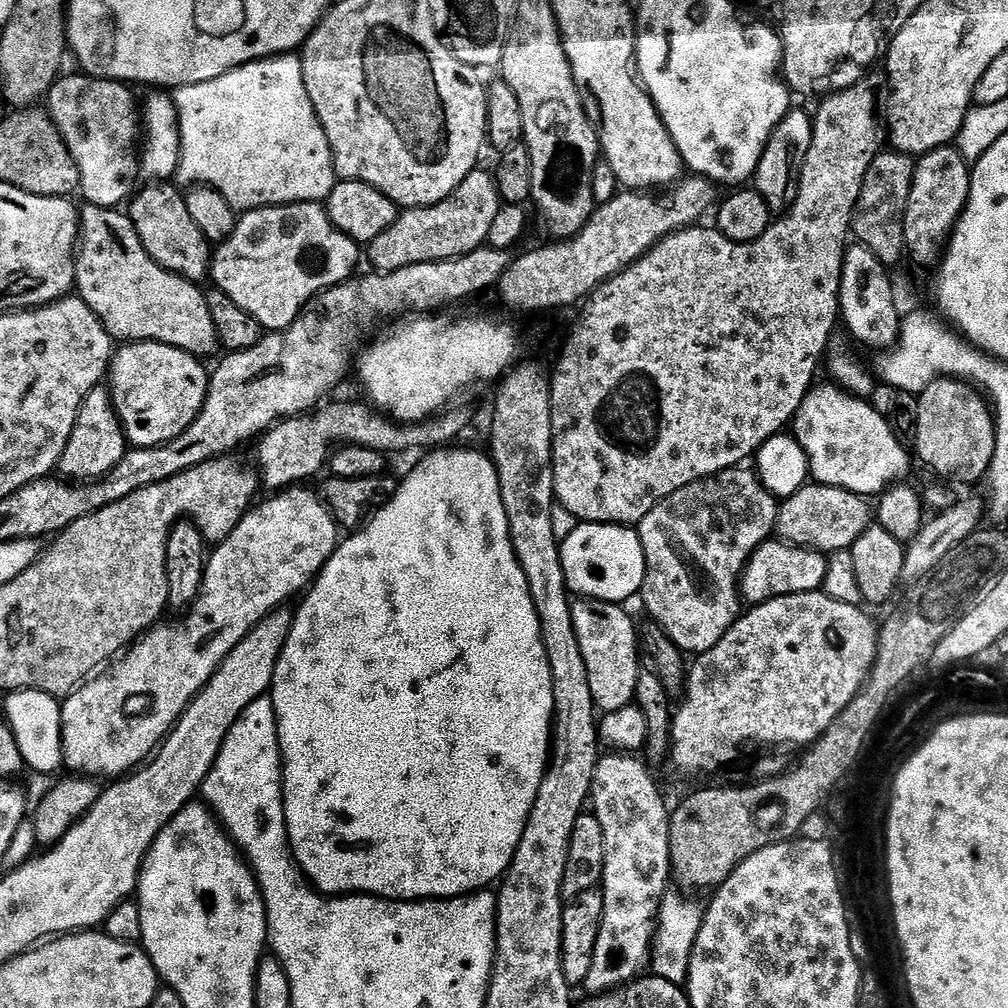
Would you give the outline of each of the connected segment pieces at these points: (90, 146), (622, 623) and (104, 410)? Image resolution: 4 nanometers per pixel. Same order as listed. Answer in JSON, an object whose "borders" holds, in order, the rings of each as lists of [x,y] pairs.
{"borders":[[[[77,73],[56,78],[46,95],[46,110],[79,166],[81,197],[84,196],[88,204],[98,205],[100,208],[116,208],[120,206],[120,202],[125,203],[129,199],[130,188],[134,178],[137,179],[138,176],[138,154],[134,150],[134,142],[136,140],[137,143],[140,134],[138,104],[134,102],[129,85],[104,77]]],[[[583,598],[577,599],[572,605],[572,617],[574,618],[574,630],[578,634],[578,646],[582,646],[582,658],[586,661],[586,674],[590,678],[590,694],[594,694],[594,702],[596,703],[597,709],[601,713],[613,712],[614,710],[622,710],[623,708],[629,707],[635,701],[636,698],[636,687],[638,686],[639,674],[642,671],[642,665],[640,665],[640,656],[642,660],[642,648],[638,643],[638,624],[628,617],[627,607],[611,604],[605,600],[586,600]]],[[[104,386],[92,388],[90,394],[86,394],[78,418],[74,422],[70,442],[58,465],[59,471],[68,478],[102,478],[124,457],[125,451],[124,426],[116,414],[116,407],[112,405],[111,391]]]]}

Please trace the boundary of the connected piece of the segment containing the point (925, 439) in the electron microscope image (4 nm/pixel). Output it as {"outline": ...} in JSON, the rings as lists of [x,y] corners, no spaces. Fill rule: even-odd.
{"outline":[[[959,378],[931,380],[918,396],[918,426],[916,427],[915,455],[928,468],[933,468],[945,481],[957,480],[960,484],[976,484],[988,475],[996,445],[996,422],[989,401],[971,383]]]}

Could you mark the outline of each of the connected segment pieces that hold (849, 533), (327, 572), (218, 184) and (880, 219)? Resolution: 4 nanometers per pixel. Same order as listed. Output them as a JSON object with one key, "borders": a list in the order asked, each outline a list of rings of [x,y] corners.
{"borders":[[[[808,482],[780,504],[776,532],[779,539],[795,544],[797,548],[814,548],[831,554],[851,549],[852,544],[858,542],[858,538],[862,538],[865,530],[873,524],[874,508],[865,497],[845,488]]],[[[444,446],[432,450],[428,456],[404,481],[400,489],[391,493],[390,499],[383,506],[375,509],[374,515],[359,530],[353,531],[349,540],[341,539],[332,557],[320,571],[314,583],[307,589],[300,609],[295,609],[292,618],[292,629],[286,638],[286,646],[276,663],[270,695],[276,711],[276,725],[280,739],[280,758],[282,761],[282,783],[284,786],[284,826],[287,832],[288,846],[296,866],[306,877],[307,883],[315,891],[335,898],[345,894],[363,894],[379,896],[381,900],[451,900],[453,896],[466,896],[469,892],[479,892],[489,887],[491,880],[499,881],[507,872],[516,848],[520,844],[522,834],[526,830],[526,822],[530,810],[534,806],[534,798],[538,794],[538,786],[542,786],[544,771],[548,769],[550,745],[552,743],[552,711],[554,710],[554,690],[550,678],[550,662],[546,658],[546,650],[540,633],[538,614],[534,610],[534,602],[530,598],[530,586],[526,582],[526,574],[516,557],[516,551],[510,538],[510,526],[506,518],[506,506],[502,506],[502,490],[498,482],[498,470],[492,464],[491,455],[471,452],[468,448]]],[[[281,54],[266,60],[256,60],[252,64],[244,64],[241,68],[230,70],[210,82],[188,84],[185,88],[175,89],[174,99],[176,113],[180,116],[180,168],[174,177],[180,186],[207,186],[218,190],[226,202],[237,210],[267,208],[281,204],[310,204],[327,201],[332,193],[332,187],[338,183],[336,167],[332,161],[330,142],[326,138],[326,130],[322,130],[322,122],[316,116],[314,102],[310,102],[310,94],[306,94],[306,82],[302,78],[302,62],[299,55]]],[[[881,150],[870,162],[862,178],[862,194],[852,215],[851,235],[886,266],[893,266],[905,259],[904,215],[910,198],[910,186],[914,178],[916,160],[905,152]]]]}

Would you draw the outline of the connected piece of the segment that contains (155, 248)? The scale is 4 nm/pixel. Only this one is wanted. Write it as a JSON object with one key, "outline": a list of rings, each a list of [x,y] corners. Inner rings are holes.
{"outline":[[[152,182],[144,187],[148,188],[131,197],[130,215],[146,254],[154,262],[158,262],[158,266],[178,274],[183,280],[207,281],[214,248],[202,234],[202,230],[198,230],[198,225],[191,220],[190,210],[186,210],[185,193],[172,182]]]}

